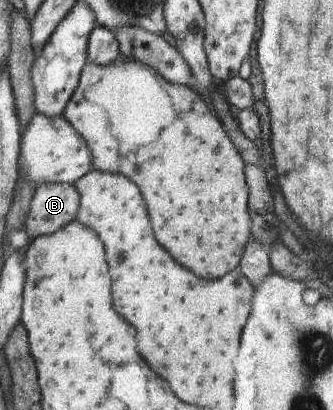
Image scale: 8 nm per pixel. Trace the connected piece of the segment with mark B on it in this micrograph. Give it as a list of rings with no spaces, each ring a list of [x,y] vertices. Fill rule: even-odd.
[[[75,184],[38,187],[25,230],[35,238],[61,232],[80,216],[82,196]]]

